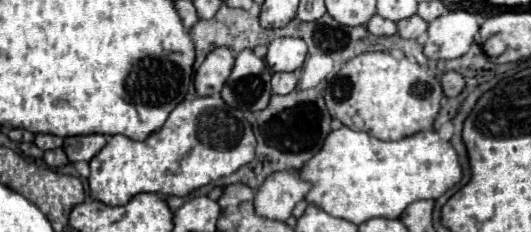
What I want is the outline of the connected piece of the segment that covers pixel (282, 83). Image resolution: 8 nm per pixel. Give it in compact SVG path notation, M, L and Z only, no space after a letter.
M274 74L272 76L272 94L290 94L296 88L298 80L294 74Z

